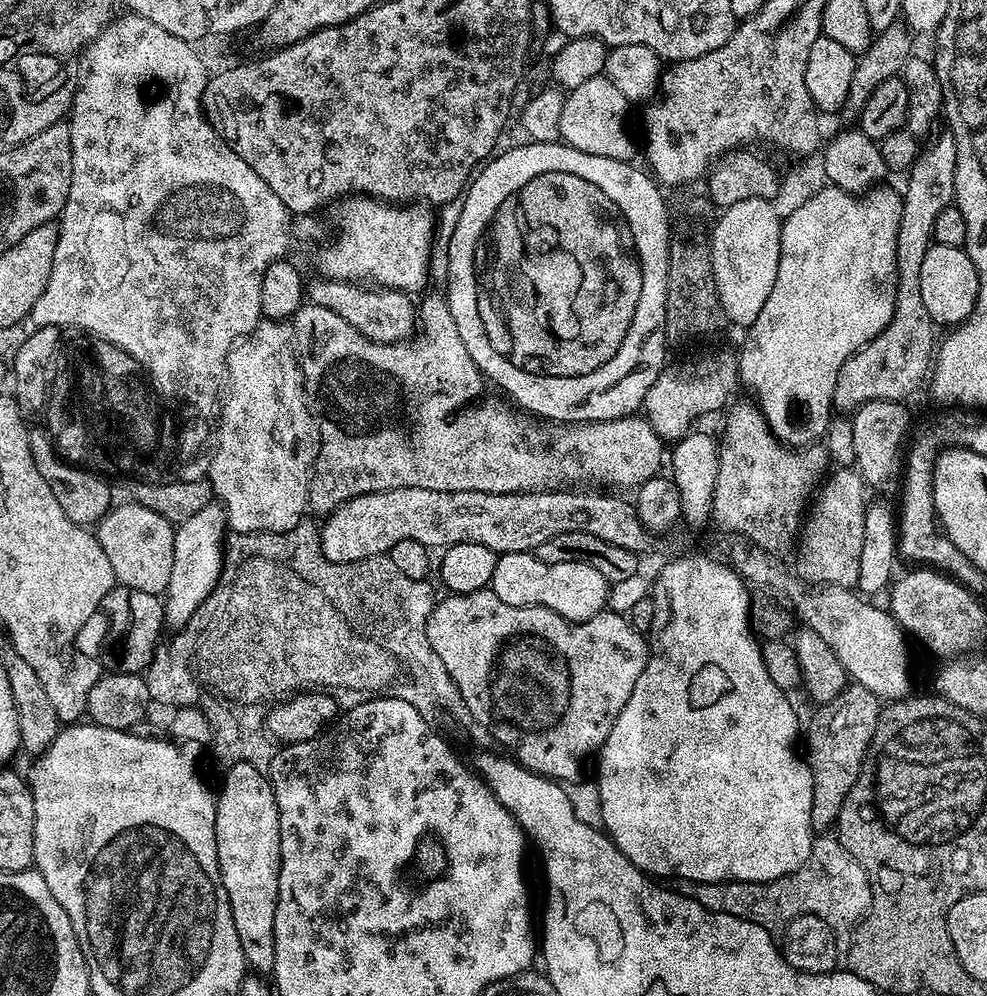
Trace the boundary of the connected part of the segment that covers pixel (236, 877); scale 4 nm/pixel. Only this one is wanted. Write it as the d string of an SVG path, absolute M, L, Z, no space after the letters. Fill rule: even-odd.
M247 766L229 767L223 774L224 785L216 796L216 853L218 854L218 866L220 867L220 877L222 886L226 890L226 898L230 902L230 914L234 918L234 930L238 930L238 938L242 946L245 965L249 969L255 970L260 974L271 973L274 966L274 910L278 902L278 874L280 873L280 819L278 818L278 802L274 798L272 783L267 775L258 770Z

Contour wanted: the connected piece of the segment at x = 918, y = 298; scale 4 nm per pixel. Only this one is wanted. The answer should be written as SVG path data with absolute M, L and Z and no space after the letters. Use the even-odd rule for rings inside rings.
M944 130L941 131L940 137L937 135L935 139L931 141L932 145L925 147L917 156L916 161L912 163L912 167L908 169L906 173L906 179L908 179L908 185L902 188L902 195L904 198L904 205L902 206L902 222L898 226L898 242L896 243L896 301L894 302L894 314L892 315L892 321L879 332L876 337L871 340L864 348L860 348L846 363L842 366L842 370L838 374L838 386L834 386L834 398L832 399L833 409L839 410L844 414L851 414L860 408L866 402L874 402L875 400L895 400L897 402L907 401L907 396L912 396L920 387L925 387L926 381L930 376L930 369L934 363L934 349L938 344L938 332L937 325L932 323L930 314L926 310L925 304L922 302L922 258L926 258L926 250L934 242L932 235L934 234L934 222L938 219L938 214L942 214L942 210L946 210L954 200L956 191L954 190L954 170L956 169L956 163L958 162L958 146L956 145L956 139L952 137L951 132Z

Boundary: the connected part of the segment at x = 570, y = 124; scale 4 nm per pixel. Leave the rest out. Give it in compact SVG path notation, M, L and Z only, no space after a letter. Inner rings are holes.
M601 74L590 78L565 95L560 140L591 156L631 161L632 155L638 152L638 144L632 141L628 133L628 108L630 102L607 76Z

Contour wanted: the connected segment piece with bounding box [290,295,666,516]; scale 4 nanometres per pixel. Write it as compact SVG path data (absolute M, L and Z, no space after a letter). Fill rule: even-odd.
M443 295L440 296L428 296L424 300L424 305L420 304L418 308L418 324L422 331L419 334L413 335L411 338L406 340L398 340L394 344L379 344L374 342L370 338L366 338L362 334L358 334L358 330L354 330L354 326L350 326L350 322L346 322L346 318L338 318L338 314L334 314L334 310L330 310L326 306L314 306L307 302L301 304L300 309L295 312L290 318L290 327L292 330L292 335L296 341L296 355L300 358L300 367L303 368L303 376L305 378L305 389L307 393L311 395L313 399L315 397L318 400L318 406L315 405L314 412L316 415L317 428L320 432L320 452L315 460L315 466L313 468L312 474L309 477L309 486L308 486L308 495L309 495L309 509L315 511L315 515L325 516L333 512L338 506L346 503L350 498L361 496L362 494L370 494L371 492L385 492L391 488L421 488L422 490L442 490L443 492L489 492L490 494L510 494L511 492L550 492L553 490L564 490L569 486L580 486L583 480L593 480L596 483L596 486L602 486L598 484L613 484L613 489L624 490L620 488L629 488L629 490L635 490L640 487L640 485L645 484L650 478L661 475L663 466L666 464L666 444L665 441L661 440L660 436L651 428L650 422L643 415L633 414L630 416L623 416L620 420L594 420L591 422L568 422L563 426L557 427L560 428L556 432L556 436L551 436L544 428L539 428L536 424L527 424L523 420L525 417L521 415L515 407L507 408L503 404L505 401L501 399L499 395L491 396L490 393L484 392L484 384L486 385L486 377L483 372L480 371L480 367L474 362L474 358L470 358L470 354L466 350L466 346L462 342L462 338L458 334L458 326L454 326L454 314L450 314L448 309L448 301Z

